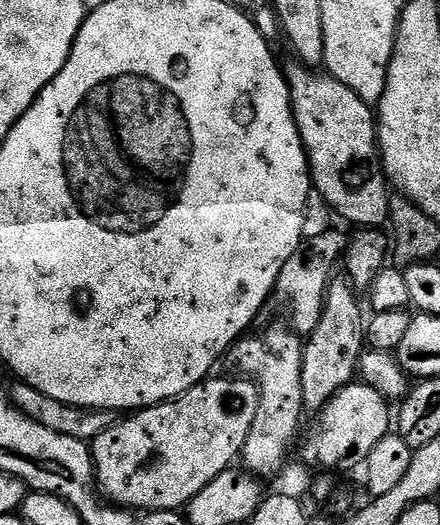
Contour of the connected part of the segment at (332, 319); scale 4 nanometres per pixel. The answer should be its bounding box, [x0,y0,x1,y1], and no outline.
[301,279,367,411]

